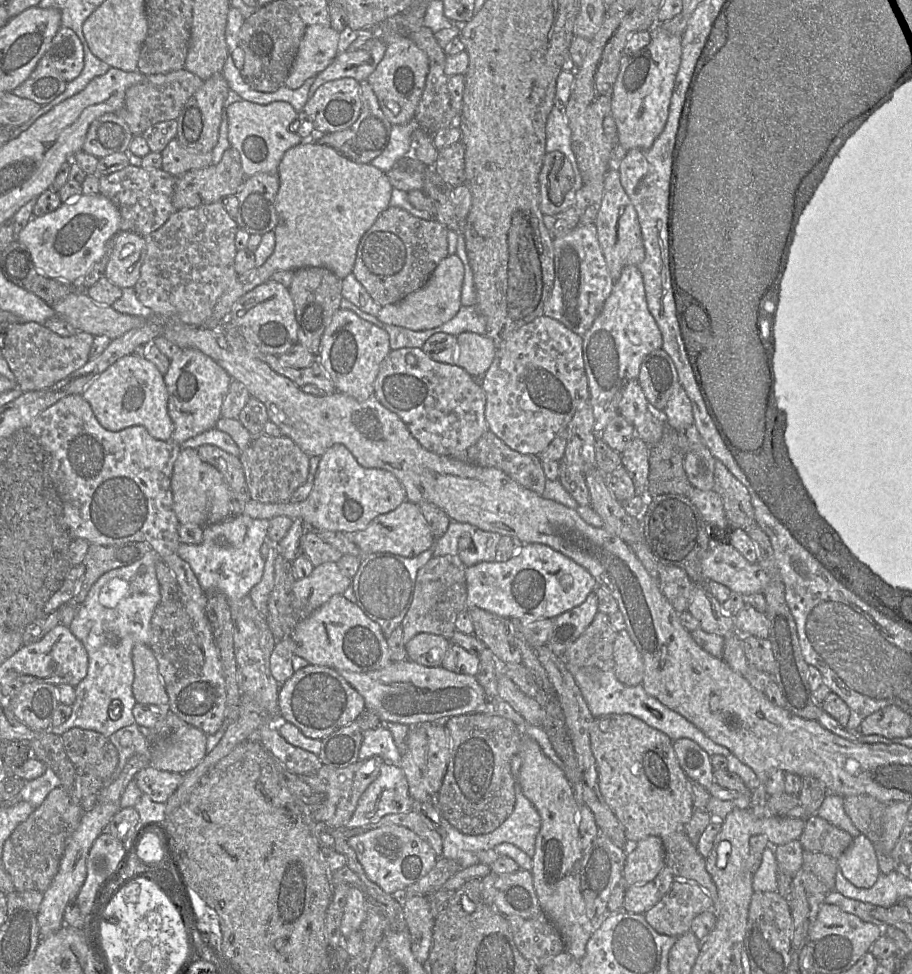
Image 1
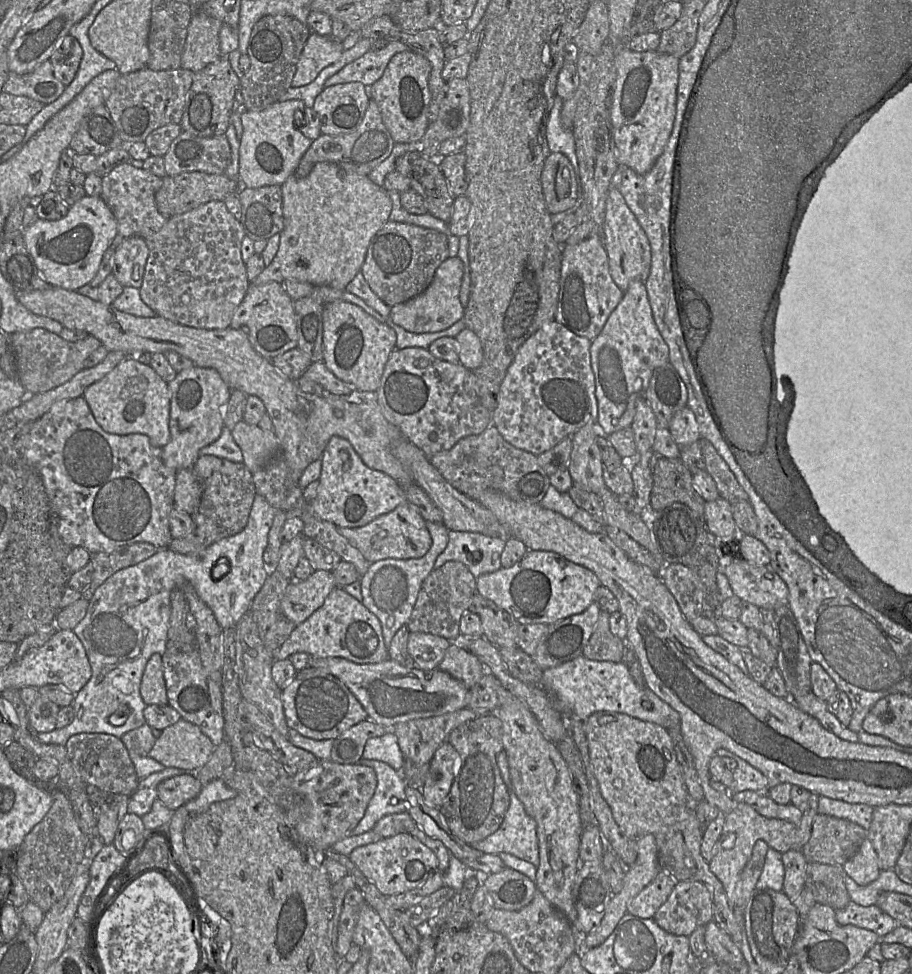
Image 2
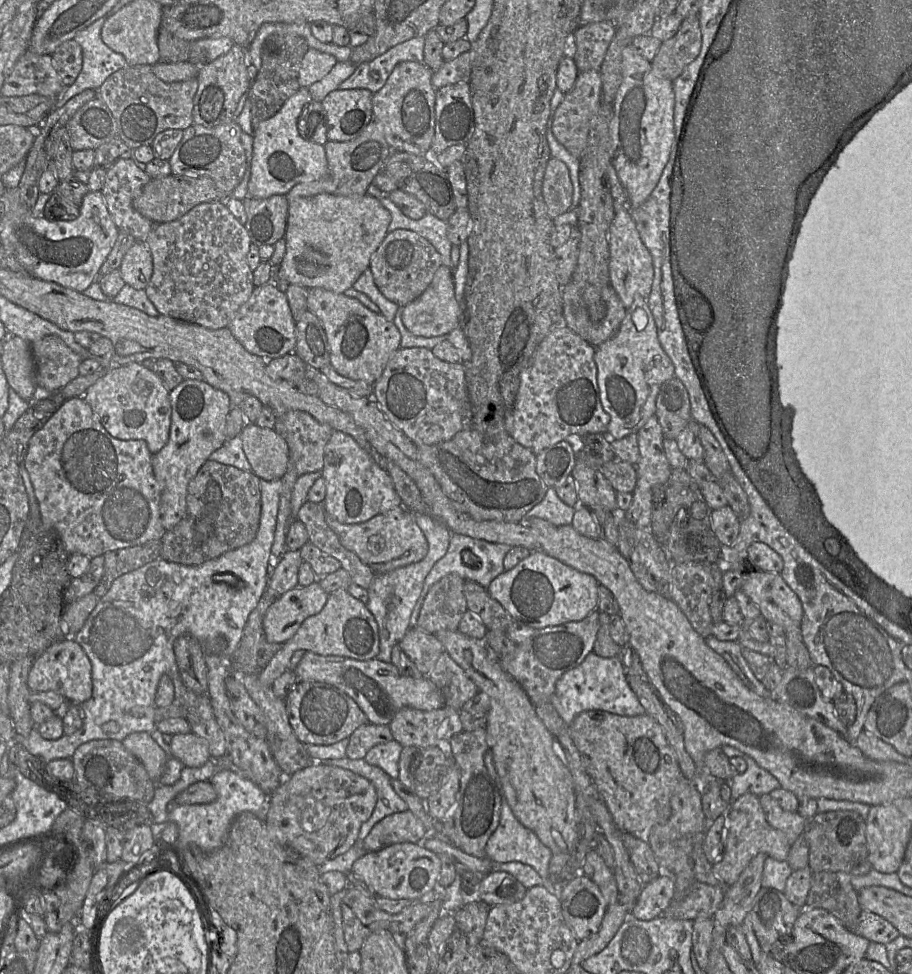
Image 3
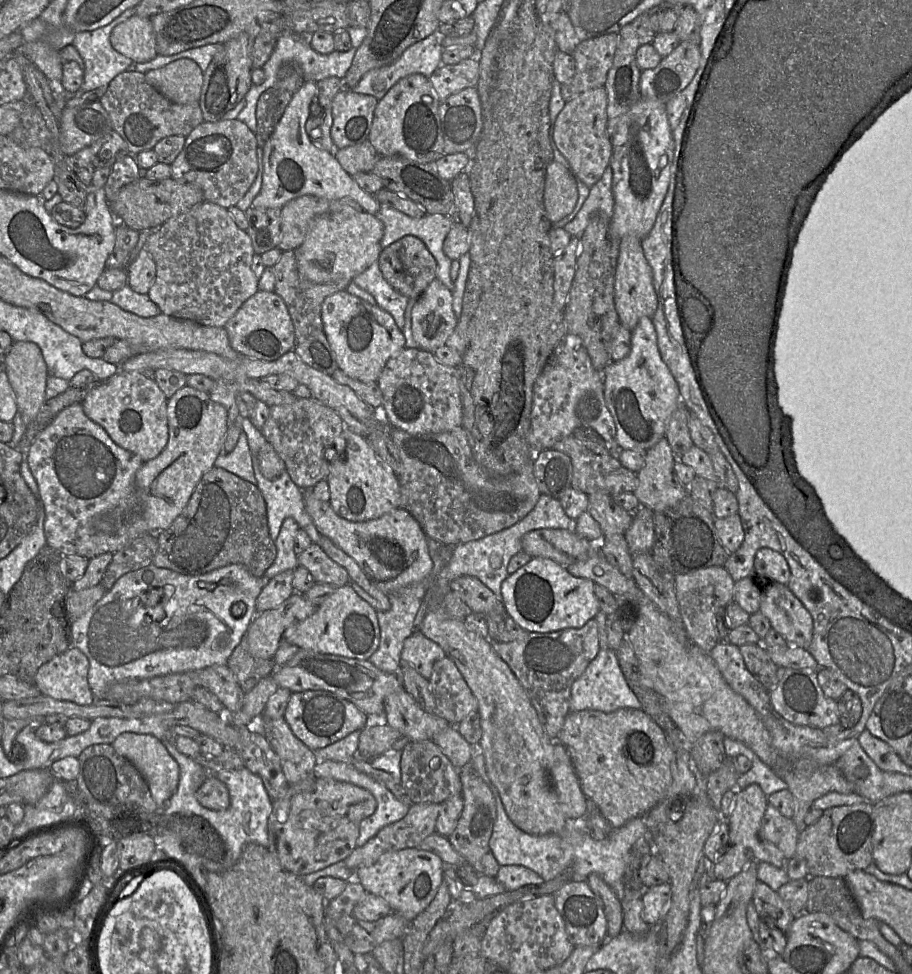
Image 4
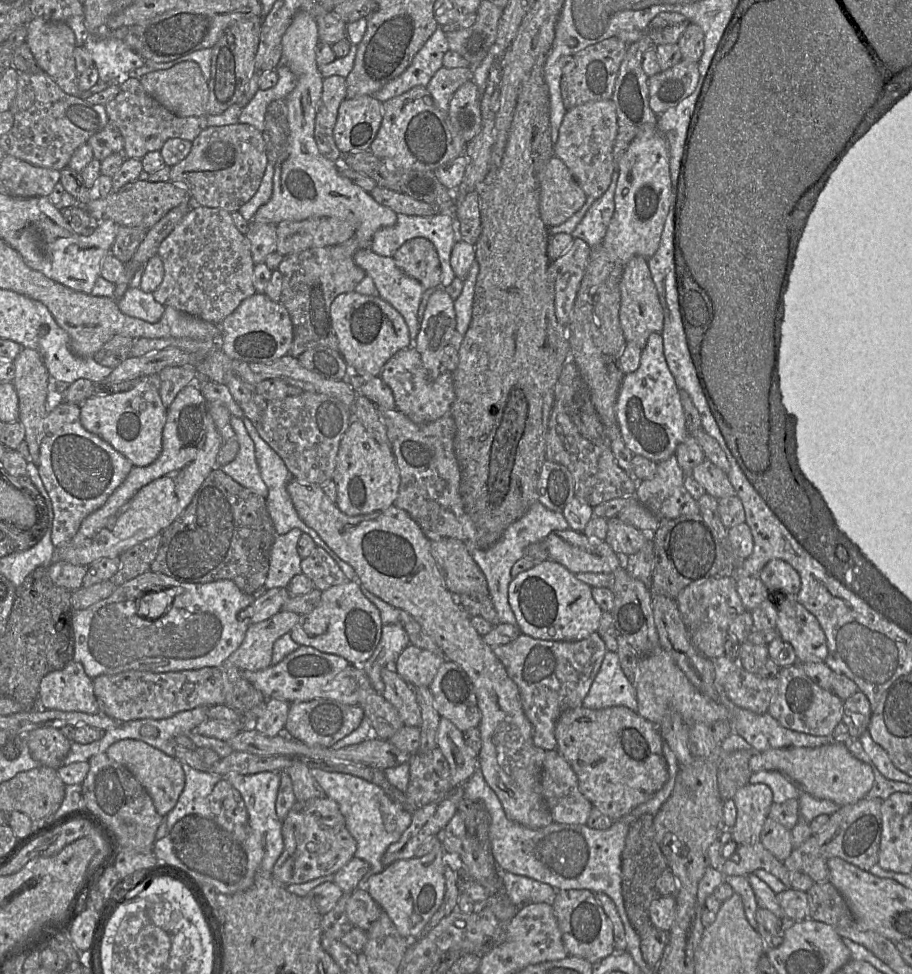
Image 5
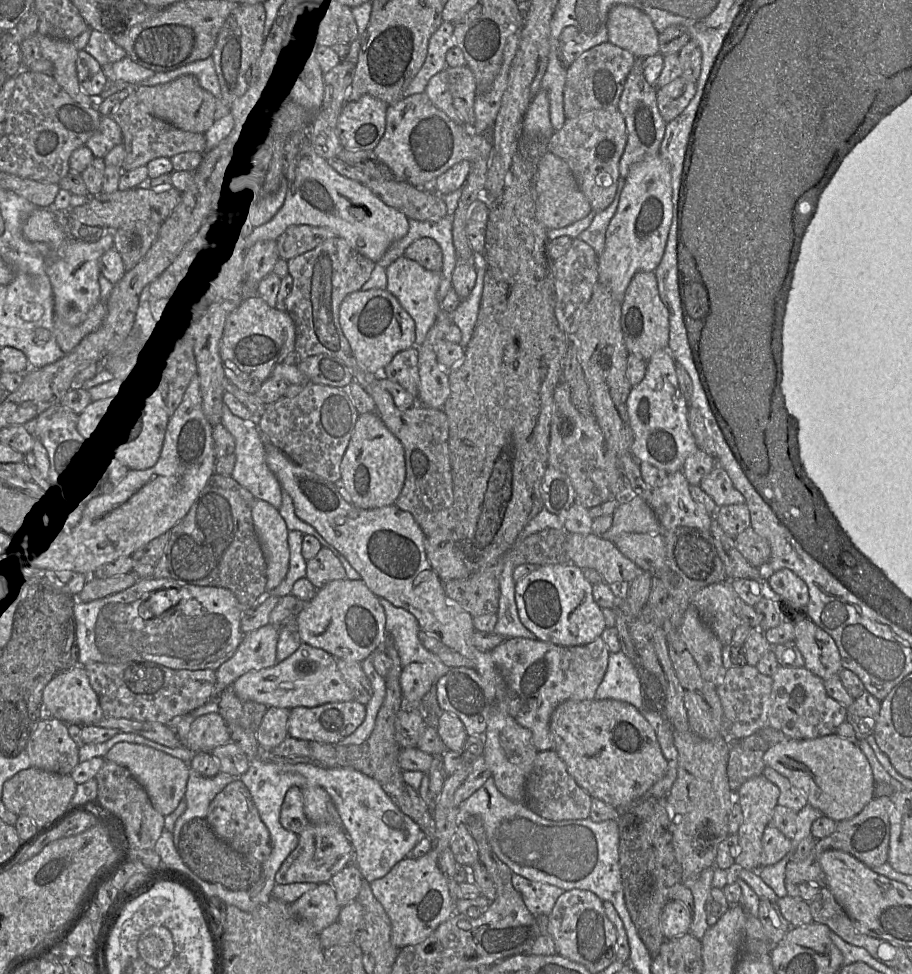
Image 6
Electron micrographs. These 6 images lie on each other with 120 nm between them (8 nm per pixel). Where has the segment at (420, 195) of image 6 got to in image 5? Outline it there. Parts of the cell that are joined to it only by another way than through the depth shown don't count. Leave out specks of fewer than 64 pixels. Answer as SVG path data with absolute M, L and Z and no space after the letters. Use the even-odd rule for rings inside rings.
M376 186L368 193L370 193L377 203L390 208L396 214L408 216L433 216L440 213L425 202L380 186Z

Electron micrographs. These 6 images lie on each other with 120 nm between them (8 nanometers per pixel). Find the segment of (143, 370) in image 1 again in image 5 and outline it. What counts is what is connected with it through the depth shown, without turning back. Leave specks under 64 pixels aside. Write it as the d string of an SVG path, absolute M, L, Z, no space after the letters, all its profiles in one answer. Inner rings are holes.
M143 380L127 391L91 396L81 405L80 421L86 430L109 443L134 466L145 467L156 461L162 451L167 413L159 389Z

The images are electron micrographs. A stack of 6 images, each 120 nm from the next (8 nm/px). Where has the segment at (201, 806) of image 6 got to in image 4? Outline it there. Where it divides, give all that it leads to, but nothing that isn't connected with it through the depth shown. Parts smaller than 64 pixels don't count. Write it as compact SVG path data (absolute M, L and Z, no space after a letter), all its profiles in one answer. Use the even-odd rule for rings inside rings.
M174 741L162 742L180 768L179 784L176 792L170 798L169 813L165 814L172 815L183 808L191 808L189 804L194 804L194 802L200 804L196 798L196 792L210 773L197 760L180 753L175 747Z

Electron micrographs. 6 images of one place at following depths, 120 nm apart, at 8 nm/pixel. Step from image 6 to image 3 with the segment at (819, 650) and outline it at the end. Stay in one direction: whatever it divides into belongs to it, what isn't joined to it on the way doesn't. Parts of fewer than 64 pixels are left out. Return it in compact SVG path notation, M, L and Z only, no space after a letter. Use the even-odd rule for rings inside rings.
M759 571L742 577L739 588L758 607L760 616L784 629L800 627L803 608L779 573Z

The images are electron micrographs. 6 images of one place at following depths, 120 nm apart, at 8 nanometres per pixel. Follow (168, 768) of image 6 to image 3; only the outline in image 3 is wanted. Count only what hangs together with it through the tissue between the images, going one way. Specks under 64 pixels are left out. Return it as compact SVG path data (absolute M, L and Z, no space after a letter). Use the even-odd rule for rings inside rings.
M132 733L122 741L122 744L142 763L150 779L158 783L165 770L167 757L150 733Z

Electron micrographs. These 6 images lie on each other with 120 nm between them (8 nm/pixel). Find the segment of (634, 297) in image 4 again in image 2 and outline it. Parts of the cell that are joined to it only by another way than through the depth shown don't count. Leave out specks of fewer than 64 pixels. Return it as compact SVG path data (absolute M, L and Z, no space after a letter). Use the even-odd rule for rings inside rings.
M615 186L608 192L601 238L609 261L610 275L616 285L625 292L632 281L645 283L651 267L650 243L620 190Z

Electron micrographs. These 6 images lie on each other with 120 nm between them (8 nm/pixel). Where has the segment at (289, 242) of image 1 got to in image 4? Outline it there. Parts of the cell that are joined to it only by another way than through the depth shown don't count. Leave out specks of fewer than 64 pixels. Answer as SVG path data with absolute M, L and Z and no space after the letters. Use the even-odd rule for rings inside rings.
M343 208L340 212L320 215L311 221L311 227L305 240L294 250L298 271L303 278L311 282L349 285L356 276L378 260L382 251L383 234L383 223L376 215L365 211Z

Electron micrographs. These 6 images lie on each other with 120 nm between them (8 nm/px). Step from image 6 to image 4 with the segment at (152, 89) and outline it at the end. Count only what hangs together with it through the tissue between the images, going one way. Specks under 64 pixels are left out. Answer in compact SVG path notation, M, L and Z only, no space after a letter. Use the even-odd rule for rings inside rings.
M191 59L176 60L145 73L146 81L163 96L177 104L199 103L203 71Z

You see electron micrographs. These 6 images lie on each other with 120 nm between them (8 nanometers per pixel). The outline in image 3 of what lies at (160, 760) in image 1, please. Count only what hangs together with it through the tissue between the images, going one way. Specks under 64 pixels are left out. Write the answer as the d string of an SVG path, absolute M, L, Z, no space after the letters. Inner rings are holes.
M193 732L172 735L169 745L172 755L185 767L201 767L211 758L207 741Z

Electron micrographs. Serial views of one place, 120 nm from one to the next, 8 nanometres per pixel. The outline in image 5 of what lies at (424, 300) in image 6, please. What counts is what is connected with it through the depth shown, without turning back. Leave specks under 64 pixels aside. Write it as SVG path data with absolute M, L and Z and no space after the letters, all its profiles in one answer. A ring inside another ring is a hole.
M371 248L359 249L353 258L355 263L366 272L366 275L372 278L378 290L378 296L388 302L402 315L408 326L413 345L420 330L418 310L425 291L424 287L419 281L406 275L399 269L393 257L380 256L374 253Z

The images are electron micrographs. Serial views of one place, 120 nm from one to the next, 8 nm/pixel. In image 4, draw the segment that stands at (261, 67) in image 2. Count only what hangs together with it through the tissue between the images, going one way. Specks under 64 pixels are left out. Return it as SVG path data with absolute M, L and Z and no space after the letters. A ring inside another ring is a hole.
M285 63L280 67L274 85L260 95L256 106L259 147L264 147L293 95L304 82L300 67L296 63Z

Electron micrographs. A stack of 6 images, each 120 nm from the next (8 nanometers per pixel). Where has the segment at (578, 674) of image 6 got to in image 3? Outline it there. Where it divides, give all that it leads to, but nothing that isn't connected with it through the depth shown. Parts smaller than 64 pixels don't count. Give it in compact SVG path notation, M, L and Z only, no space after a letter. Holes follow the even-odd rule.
M596 609L580 621L536 630L528 639L517 644L512 653L499 657L501 667L522 687L532 704L550 702L557 680L566 671L578 666L592 652L598 631L598 615L599 611Z

